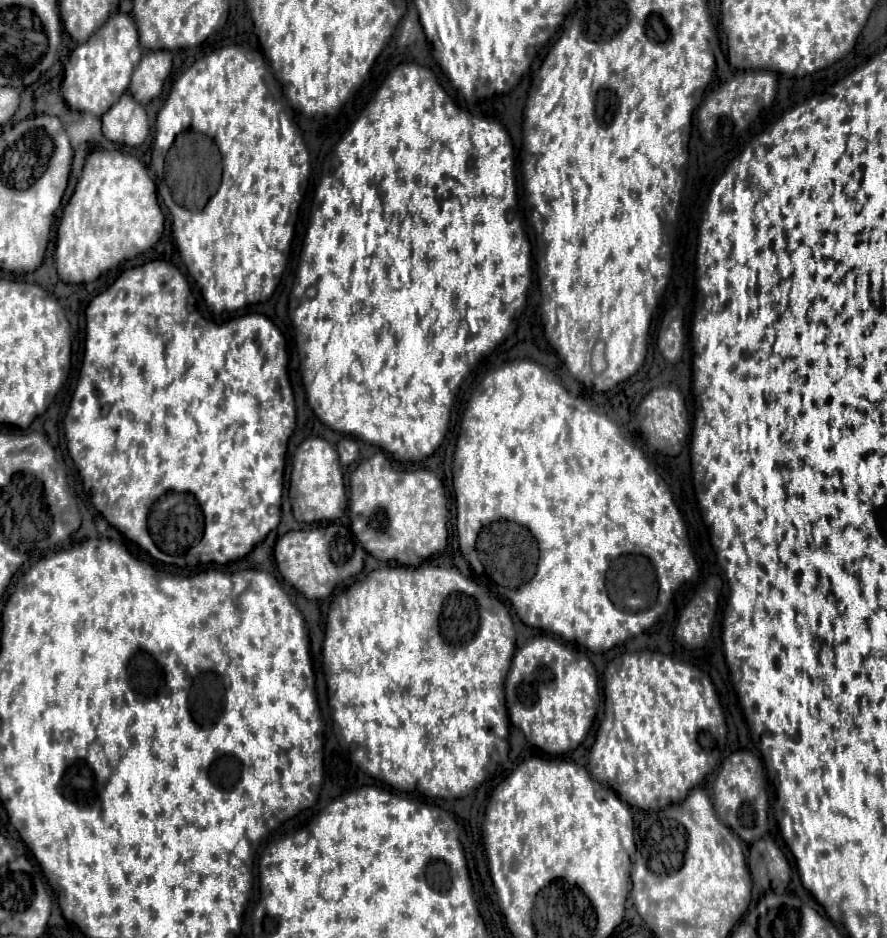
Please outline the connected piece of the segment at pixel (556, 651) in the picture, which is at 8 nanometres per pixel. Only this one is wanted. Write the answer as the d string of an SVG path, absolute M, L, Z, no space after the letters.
M537 636L513 656L505 680L511 724L521 728L527 742L547 754L573 752L587 736L599 704L597 672L589 658L551 636Z

